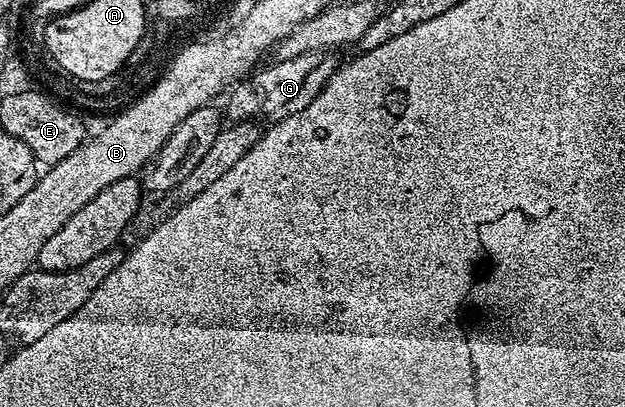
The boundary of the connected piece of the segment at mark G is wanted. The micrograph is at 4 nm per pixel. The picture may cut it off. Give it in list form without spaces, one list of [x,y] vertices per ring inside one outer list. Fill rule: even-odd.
[[[325,50],[304,52],[304,56],[292,56],[292,60],[275,61],[274,66],[255,69],[229,91],[230,103],[224,106],[225,113],[230,113],[234,120],[258,120],[261,114],[267,114],[270,120],[279,122],[296,112],[304,112],[339,68],[340,62],[333,56]]]

